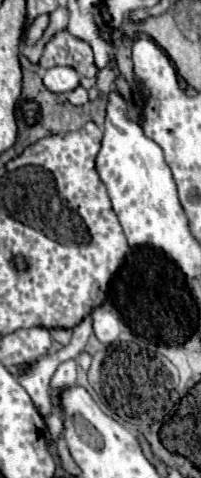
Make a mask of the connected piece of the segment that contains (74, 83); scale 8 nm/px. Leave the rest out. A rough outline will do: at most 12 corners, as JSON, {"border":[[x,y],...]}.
{"border":[[50,67],[44,85],[52,93],[74,91],[80,75],[72,67]]}

